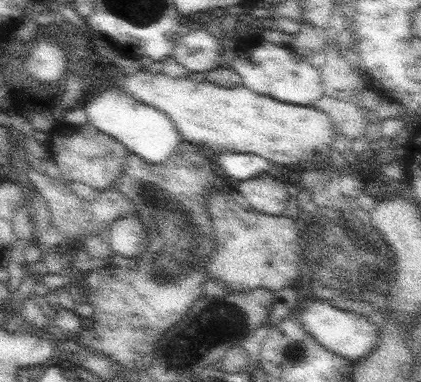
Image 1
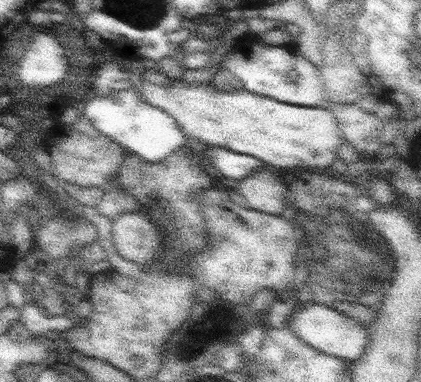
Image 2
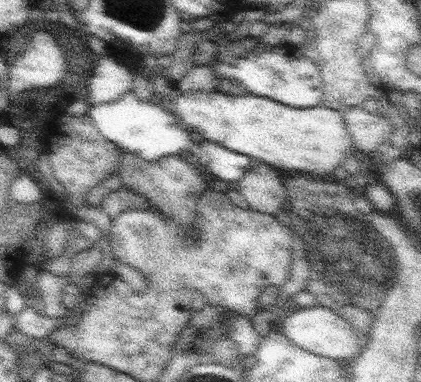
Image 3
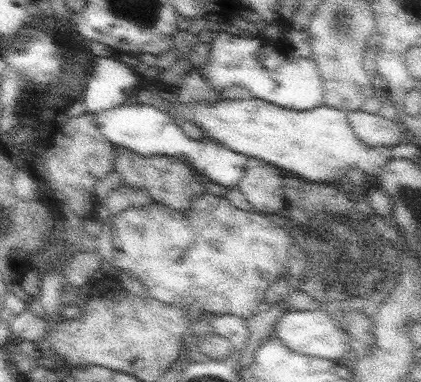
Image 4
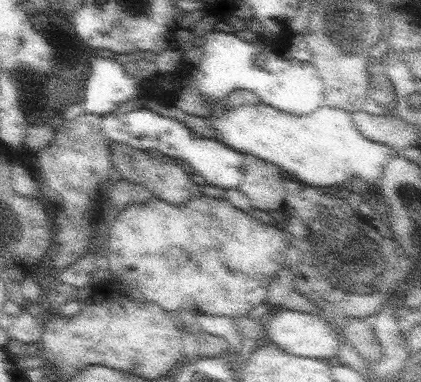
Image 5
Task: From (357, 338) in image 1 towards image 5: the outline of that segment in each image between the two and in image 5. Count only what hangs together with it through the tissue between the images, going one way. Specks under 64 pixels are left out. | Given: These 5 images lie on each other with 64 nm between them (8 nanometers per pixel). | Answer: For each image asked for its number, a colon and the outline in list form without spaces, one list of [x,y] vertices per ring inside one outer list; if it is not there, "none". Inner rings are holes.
2: [[[311,304],[311,306],[303,306],[297,308],[297,312],[287,320],[293,336],[299,342],[309,344],[311,348],[335,356],[335,358],[343,358],[343,360],[359,360],[361,354],[365,354],[365,348],[369,344],[369,328],[363,328],[355,318],[351,318],[349,314],[333,308],[333,306],[321,306],[321,304]]]
3: [[[313,306],[313,308],[303,308],[303,310],[291,310],[281,324],[277,326],[281,334],[297,348],[319,354],[323,358],[333,358],[339,362],[347,362],[353,356],[359,356],[361,348],[357,346],[357,330],[341,316],[335,314],[327,306]]]
4: [[[285,310],[285,314],[275,322],[271,334],[277,336],[281,344],[285,344],[289,350],[305,356],[315,358],[327,358],[327,360],[341,360],[345,362],[347,350],[351,350],[349,338],[345,334],[343,324],[337,324],[333,316],[327,310]]]
5: [[[279,310],[263,330],[261,344],[277,344],[283,352],[299,358],[333,358],[339,350],[339,338],[329,322],[321,316],[307,314],[307,312],[293,312],[293,310]]]

